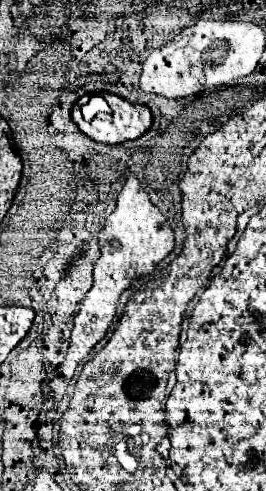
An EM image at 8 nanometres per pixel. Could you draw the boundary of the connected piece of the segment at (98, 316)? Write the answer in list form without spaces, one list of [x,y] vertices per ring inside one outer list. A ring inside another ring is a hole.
[[[128,177],[122,193],[118,195],[116,209],[108,217],[104,229],[100,231],[100,259],[94,265],[94,285],[82,301],[80,313],[74,319],[74,329],[70,337],[70,349],[64,363],[64,377],[74,377],[78,363],[94,349],[94,345],[106,335],[120,301],[120,295],[128,289],[130,281],[150,275],[156,265],[174,249],[174,231],[158,207],[148,199],[140,181]]]

